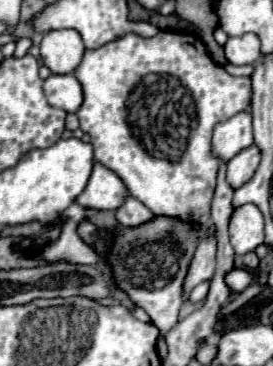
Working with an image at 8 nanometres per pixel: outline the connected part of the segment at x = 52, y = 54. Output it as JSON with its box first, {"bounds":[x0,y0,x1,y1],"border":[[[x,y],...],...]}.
{"bounds":[41,29,85,73],"border":[[[75,29],[47,31],[41,41],[41,59],[51,73],[73,73],[83,59],[85,45]]]}

